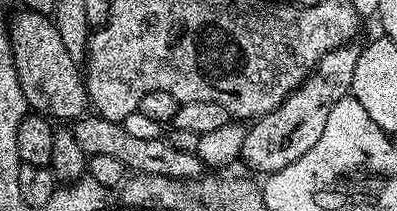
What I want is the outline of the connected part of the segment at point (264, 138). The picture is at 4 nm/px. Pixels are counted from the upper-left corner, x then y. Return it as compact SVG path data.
M356 45L339 47L326 53L301 87L292 91L290 97L278 105L278 109L251 120L242 141L242 163L267 177L286 169L286 165L294 165L298 157L304 156L322 137L326 121L330 118L330 109L334 109L342 97L350 94L359 56L360 47Z

